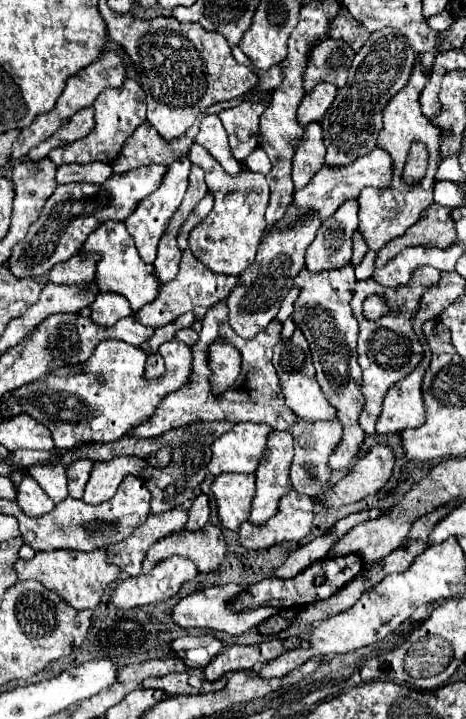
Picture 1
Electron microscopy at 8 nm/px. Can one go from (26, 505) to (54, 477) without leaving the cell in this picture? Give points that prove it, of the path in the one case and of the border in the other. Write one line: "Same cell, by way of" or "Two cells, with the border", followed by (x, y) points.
Two cells, with the border (29, 476), (32, 476), (39, 483), (39, 486), (45, 490), (49, 498), (56, 505)

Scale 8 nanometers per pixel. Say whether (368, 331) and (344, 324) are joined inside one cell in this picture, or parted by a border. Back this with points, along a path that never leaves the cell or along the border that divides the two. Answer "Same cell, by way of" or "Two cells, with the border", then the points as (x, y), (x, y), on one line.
Two cells, with the border (358, 279), (354, 285), (350, 305), (358, 322), (358, 344), (356, 349), (358, 352), (358, 363), (362, 368), (361, 392), (366, 400), (362, 411)

